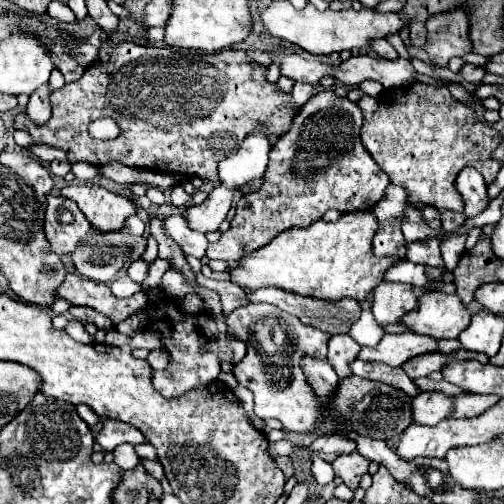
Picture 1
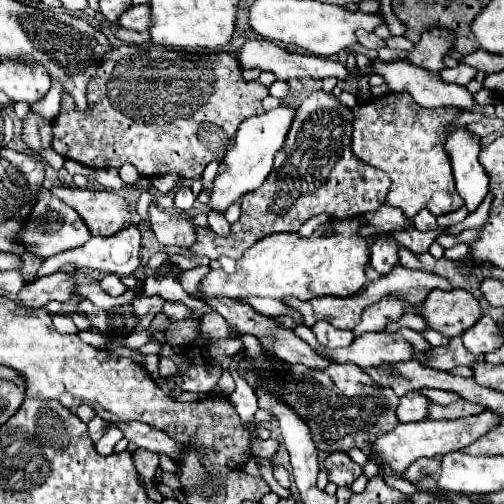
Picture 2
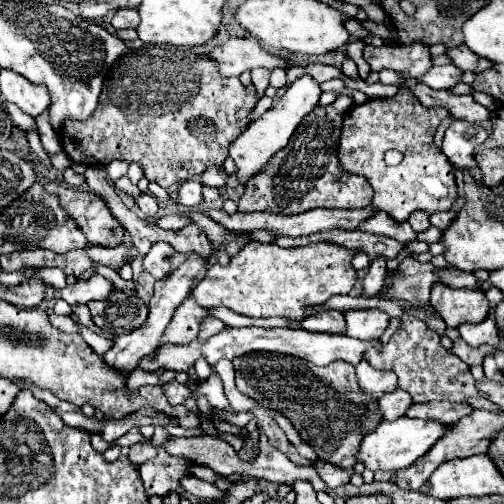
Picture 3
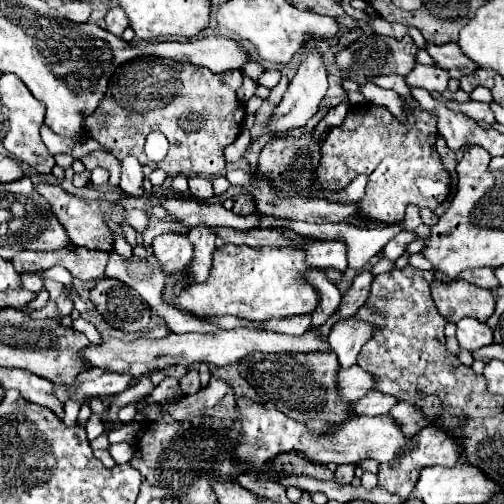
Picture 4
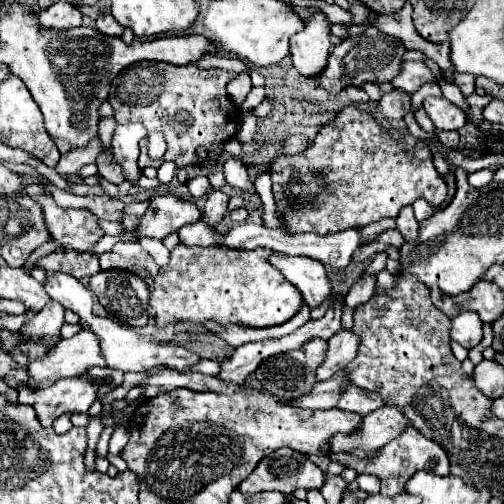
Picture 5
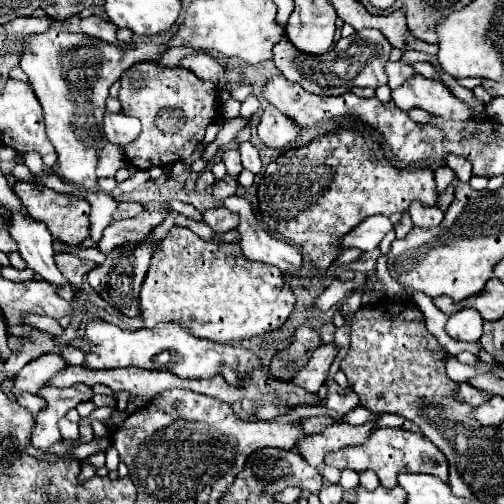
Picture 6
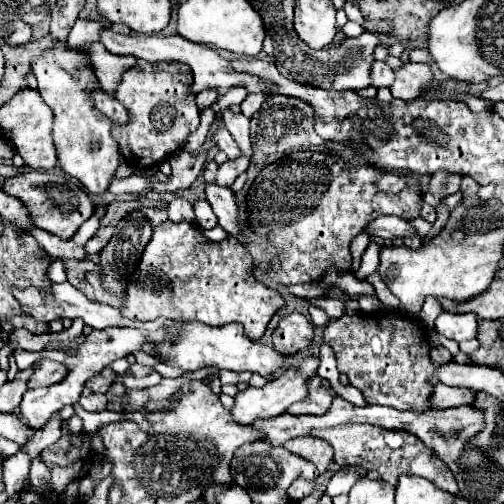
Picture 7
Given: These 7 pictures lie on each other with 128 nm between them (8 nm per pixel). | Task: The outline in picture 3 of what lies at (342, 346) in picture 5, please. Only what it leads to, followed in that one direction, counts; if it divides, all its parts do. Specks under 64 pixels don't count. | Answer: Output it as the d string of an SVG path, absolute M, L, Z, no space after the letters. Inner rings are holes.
M378 308L370 310L348 310L346 316L346 336L378 340L390 324L390 316Z

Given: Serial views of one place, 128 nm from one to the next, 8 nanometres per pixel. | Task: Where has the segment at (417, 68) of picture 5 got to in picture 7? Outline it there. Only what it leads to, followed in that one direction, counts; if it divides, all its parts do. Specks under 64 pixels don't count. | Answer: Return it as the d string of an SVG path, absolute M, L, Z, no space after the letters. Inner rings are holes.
M374 62L372 66L372 86L390 86L394 80L394 70L386 62Z

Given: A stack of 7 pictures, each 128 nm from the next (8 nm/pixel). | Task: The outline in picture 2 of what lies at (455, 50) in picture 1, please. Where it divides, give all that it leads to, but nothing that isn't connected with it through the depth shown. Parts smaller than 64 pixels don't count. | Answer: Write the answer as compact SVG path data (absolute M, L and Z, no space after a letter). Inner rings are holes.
M432 28L430 32L424 32L416 48L408 52L408 60L420 68L440 72L444 68L442 60L450 50L454 50L452 36L448 36L448 32L440 32L440 28Z

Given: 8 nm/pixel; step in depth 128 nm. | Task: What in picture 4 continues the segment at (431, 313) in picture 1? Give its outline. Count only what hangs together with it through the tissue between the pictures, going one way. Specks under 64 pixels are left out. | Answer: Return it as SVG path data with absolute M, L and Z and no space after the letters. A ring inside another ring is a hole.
M436 278L430 284L430 290L432 290L432 298L436 302L438 312L448 322L458 322L464 316L486 322L494 312L492 290L478 288L464 280L444 282L444 280Z

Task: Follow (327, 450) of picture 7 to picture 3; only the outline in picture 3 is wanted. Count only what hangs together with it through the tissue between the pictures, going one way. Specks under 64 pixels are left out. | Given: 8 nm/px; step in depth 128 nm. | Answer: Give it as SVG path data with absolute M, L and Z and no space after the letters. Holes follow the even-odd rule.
M428 402L428 404L414 404L406 416L408 418L422 418L422 420L438 420L442 424L452 424L468 414L472 414L472 406L468 404L456 404L456 402Z

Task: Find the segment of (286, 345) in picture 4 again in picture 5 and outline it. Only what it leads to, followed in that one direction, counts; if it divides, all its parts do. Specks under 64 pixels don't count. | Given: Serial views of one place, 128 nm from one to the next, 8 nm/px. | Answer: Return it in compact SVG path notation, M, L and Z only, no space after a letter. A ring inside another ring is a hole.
M84 328L76 336L60 340L60 344L56 344L46 358L28 366L30 384L36 388L48 388L58 378L82 376L92 366L106 368L104 356L100 352L100 342L88 328Z

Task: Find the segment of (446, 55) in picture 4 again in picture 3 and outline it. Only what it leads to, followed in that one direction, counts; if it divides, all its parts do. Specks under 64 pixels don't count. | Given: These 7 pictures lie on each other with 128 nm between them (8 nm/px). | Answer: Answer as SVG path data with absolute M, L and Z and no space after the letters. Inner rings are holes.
M458 46L450 48L448 56L452 58L452 64L456 64L462 72L478 72L480 56L476 56L468 46Z

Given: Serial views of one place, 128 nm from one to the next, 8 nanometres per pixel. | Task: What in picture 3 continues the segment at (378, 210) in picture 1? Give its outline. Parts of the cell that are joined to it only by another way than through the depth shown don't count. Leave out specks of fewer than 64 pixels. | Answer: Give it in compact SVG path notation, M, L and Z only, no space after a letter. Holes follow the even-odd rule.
M380 258L380 260L374 260L368 268L368 274L364 278L364 296L374 296L376 292L382 290L382 284L384 284L384 278L386 278L388 270L386 270L386 260Z

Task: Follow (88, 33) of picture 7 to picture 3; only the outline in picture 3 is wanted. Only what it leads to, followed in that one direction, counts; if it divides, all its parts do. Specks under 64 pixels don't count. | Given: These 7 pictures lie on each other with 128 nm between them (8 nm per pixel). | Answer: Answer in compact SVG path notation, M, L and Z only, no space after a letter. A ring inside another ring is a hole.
M124 8L124 10L116 10L116 14L114 14L114 18L112 18L112 28L114 30L122 30L122 28L138 28L138 22L140 22L140 16L138 16L138 12L136 12L136 8L132 8L132 10L128 10L128 8Z

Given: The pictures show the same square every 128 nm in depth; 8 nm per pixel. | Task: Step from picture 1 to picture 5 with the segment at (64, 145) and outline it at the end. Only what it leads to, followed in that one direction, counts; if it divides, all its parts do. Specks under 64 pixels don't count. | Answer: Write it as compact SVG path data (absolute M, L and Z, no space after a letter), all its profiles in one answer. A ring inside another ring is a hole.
M136 62L120 72L110 84L108 102L114 108L114 120L118 124L140 122L146 130L164 130L168 152L162 160L150 160L146 152L146 140L140 142L140 168L160 166L162 162L174 162L178 168L204 166L212 168L216 158L200 160L198 148L210 152L212 146L224 144L234 138L242 120L242 110L230 100L226 84L234 80L236 72L226 70L202 70L194 64L174 66L166 62Z

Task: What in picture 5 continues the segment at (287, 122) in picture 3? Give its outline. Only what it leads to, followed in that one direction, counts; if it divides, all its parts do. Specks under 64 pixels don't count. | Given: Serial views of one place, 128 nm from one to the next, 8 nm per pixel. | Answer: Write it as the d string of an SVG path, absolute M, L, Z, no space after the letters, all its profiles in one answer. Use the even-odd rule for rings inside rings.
M324 14L306 18L306 28L290 38L290 58L294 68L304 76L320 76L328 64L330 30Z

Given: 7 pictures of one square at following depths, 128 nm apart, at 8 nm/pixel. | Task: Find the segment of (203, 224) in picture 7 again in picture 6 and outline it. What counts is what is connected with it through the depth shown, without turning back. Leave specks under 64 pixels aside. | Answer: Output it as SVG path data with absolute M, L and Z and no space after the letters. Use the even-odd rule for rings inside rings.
M224 206L214 208L214 210L206 210L206 212L204 212L204 218L206 218L206 224L208 224L214 232L232 230L232 228L236 228L236 224L240 222L240 216L228 212L228 208L224 208Z

